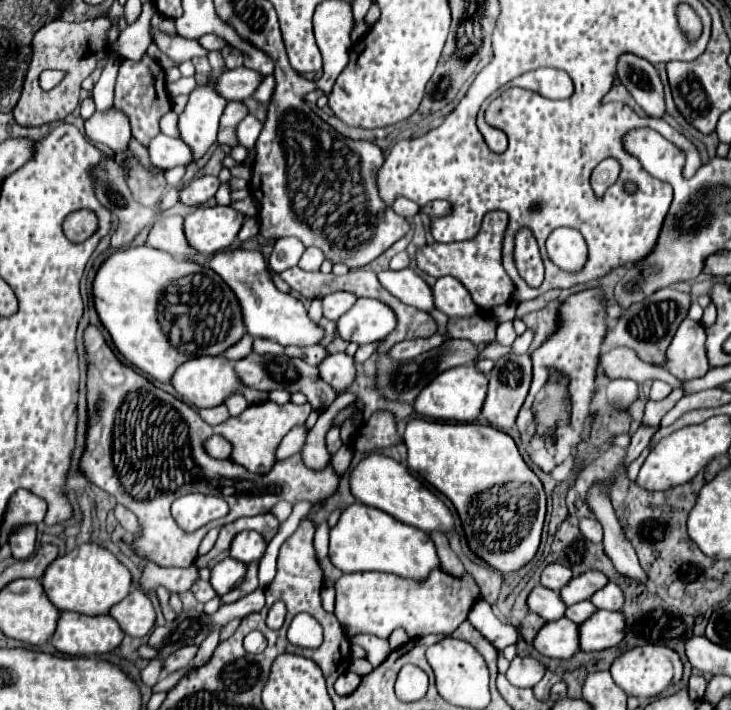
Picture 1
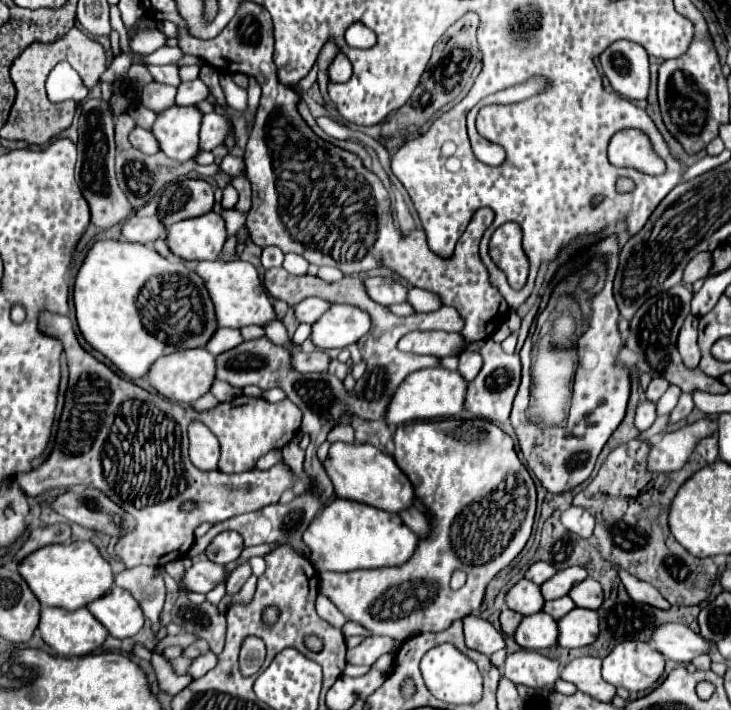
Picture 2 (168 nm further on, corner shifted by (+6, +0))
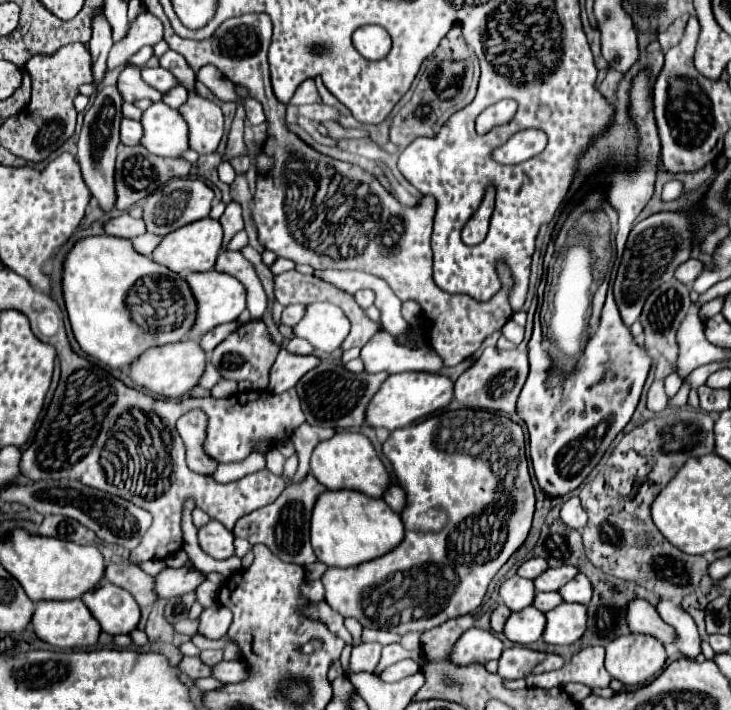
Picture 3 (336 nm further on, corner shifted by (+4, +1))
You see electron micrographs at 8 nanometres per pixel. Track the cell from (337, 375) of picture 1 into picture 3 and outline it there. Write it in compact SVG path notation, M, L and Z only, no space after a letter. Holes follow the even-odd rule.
M285 348L279 352L275 366L271 368L271 380L269 380L269 392L285 392L297 384L297 380L319 366L321 358L315 354L301 356L301 354L291 354Z

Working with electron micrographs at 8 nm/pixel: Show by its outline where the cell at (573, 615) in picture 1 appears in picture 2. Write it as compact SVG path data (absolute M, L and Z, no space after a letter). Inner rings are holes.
M565 595L565 597L561 597L561 599L545 601L543 611L545 611L545 613L549 613L553 619L559 619L559 617L563 617L565 613L569 613L573 607L575 607L575 603Z

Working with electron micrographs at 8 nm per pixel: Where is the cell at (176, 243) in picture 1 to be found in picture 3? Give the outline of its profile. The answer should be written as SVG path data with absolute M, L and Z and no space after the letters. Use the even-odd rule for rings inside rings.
M123 214L119 218L111 218L109 222L105 222L105 232L117 238L135 238L147 232L145 222L143 220L135 220L129 214Z

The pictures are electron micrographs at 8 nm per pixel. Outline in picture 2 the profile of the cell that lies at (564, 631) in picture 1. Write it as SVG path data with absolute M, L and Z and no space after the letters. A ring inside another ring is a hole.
M543 611L537 615L525 615L513 637L523 649L547 649L557 643L557 621Z

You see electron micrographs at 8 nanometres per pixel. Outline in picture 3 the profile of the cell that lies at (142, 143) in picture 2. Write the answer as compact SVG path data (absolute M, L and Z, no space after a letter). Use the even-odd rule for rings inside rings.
M123 118L123 122L121 122L121 142L127 144L127 146L137 146L137 144L141 144L141 138L143 138L141 122Z

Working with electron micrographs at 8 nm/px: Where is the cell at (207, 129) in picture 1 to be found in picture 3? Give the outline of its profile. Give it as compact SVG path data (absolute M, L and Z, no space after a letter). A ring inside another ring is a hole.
M163 102L151 104L141 118L145 136L143 146L157 156L181 156L189 148L189 126L179 110Z

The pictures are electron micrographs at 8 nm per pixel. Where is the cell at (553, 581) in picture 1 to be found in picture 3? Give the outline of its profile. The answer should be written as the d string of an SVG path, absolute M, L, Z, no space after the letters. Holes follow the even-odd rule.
M531 558L531 560L527 560L527 562L523 562L523 564L519 566L517 574L523 576L523 578L529 578L529 580L535 580L535 578L537 578L539 574L543 574L547 568L549 568L547 560L543 560L543 558Z

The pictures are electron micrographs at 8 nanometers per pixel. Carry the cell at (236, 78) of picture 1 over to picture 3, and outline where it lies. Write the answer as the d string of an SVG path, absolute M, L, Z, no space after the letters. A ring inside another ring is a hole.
M175 86L175 88L171 88L167 94L163 94L163 102L165 102L167 106L171 106L171 108L183 106L183 104L187 102L187 98L189 98L189 90L183 88L183 86Z

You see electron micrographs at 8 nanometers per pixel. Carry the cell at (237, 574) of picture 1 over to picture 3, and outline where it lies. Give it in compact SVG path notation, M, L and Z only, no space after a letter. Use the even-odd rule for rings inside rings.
M181 566L181 568L165 568L161 574L155 576L157 594L159 598L173 598L173 596L185 596L189 592L195 592L201 582L205 582L207 576L193 566Z

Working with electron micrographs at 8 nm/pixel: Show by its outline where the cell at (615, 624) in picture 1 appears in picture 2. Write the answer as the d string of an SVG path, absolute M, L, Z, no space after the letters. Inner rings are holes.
M575 607L557 621L557 629L559 629L557 645L567 649L585 647L597 639L599 633L597 611Z

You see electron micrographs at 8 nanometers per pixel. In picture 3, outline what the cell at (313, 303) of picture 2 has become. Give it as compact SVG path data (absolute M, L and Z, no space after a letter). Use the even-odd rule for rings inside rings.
M293 304L293 306L287 306L283 310L283 316L281 316L281 324L287 324L287 326L295 326L303 314L305 314L305 304Z

